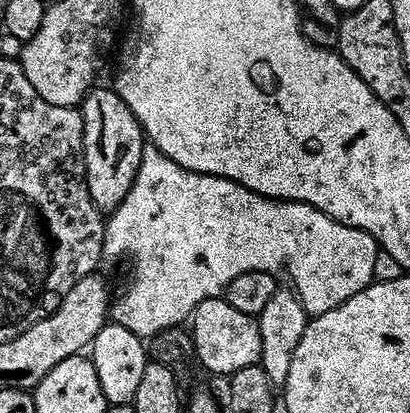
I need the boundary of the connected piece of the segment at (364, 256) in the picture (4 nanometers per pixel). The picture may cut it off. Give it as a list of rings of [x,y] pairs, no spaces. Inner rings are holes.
[[[151,144],[146,145],[143,156],[139,160],[139,172],[135,172],[135,180],[131,184],[127,196],[123,196],[123,200],[108,215],[105,224],[105,243],[103,244],[103,255],[106,259],[129,258],[129,283],[122,288],[121,295],[118,298],[116,295],[112,299],[112,321],[118,322],[119,325],[131,332],[135,332],[143,340],[154,338],[157,333],[172,326],[180,327],[192,315],[199,303],[208,298],[222,297],[225,289],[229,286],[229,282],[235,280],[235,276],[258,269],[258,266],[260,266],[260,269],[270,272],[285,269],[289,273],[290,280],[293,281],[291,289],[303,304],[306,314],[316,316],[323,312],[331,312],[331,308],[339,308],[339,304],[343,304],[343,300],[351,300],[351,296],[355,296],[355,292],[363,292],[363,288],[367,288],[375,281],[373,273],[375,272],[375,256],[377,253],[379,253],[378,244],[370,234],[359,228],[351,228],[347,224],[319,212],[319,208],[315,208],[311,204],[283,202],[280,198],[268,198],[262,194],[251,192],[247,188],[243,188],[243,184],[239,184],[235,180],[227,180],[223,176],[191,172],[187,168],[175,164],[175,160],[163,156],[163,152],[159,152]],[[257,238],[269,238],[265,242],[265,255],[262,256],[261,262],[257,262]]]

